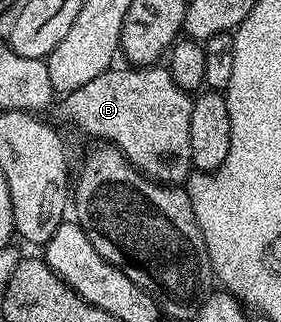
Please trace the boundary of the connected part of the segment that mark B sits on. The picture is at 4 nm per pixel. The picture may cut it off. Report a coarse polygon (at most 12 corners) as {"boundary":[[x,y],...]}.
{"boundary":[[111,67],[66,113],[145,177],[192,172],[191,94],[169,68]]}

